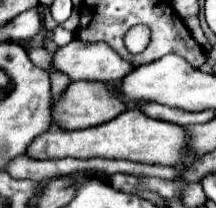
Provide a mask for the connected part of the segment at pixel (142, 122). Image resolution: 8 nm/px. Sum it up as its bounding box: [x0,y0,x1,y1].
[27,109,187,165]

